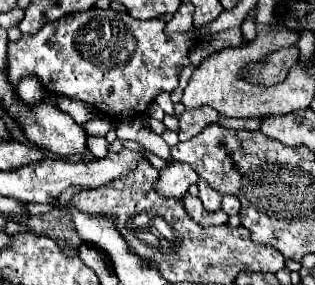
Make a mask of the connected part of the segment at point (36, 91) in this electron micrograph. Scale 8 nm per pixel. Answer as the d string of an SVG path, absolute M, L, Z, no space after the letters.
M22 78L16 92L28 104L38 104L44 98L44 88L40 86L40 82L36 82L36 78Z

